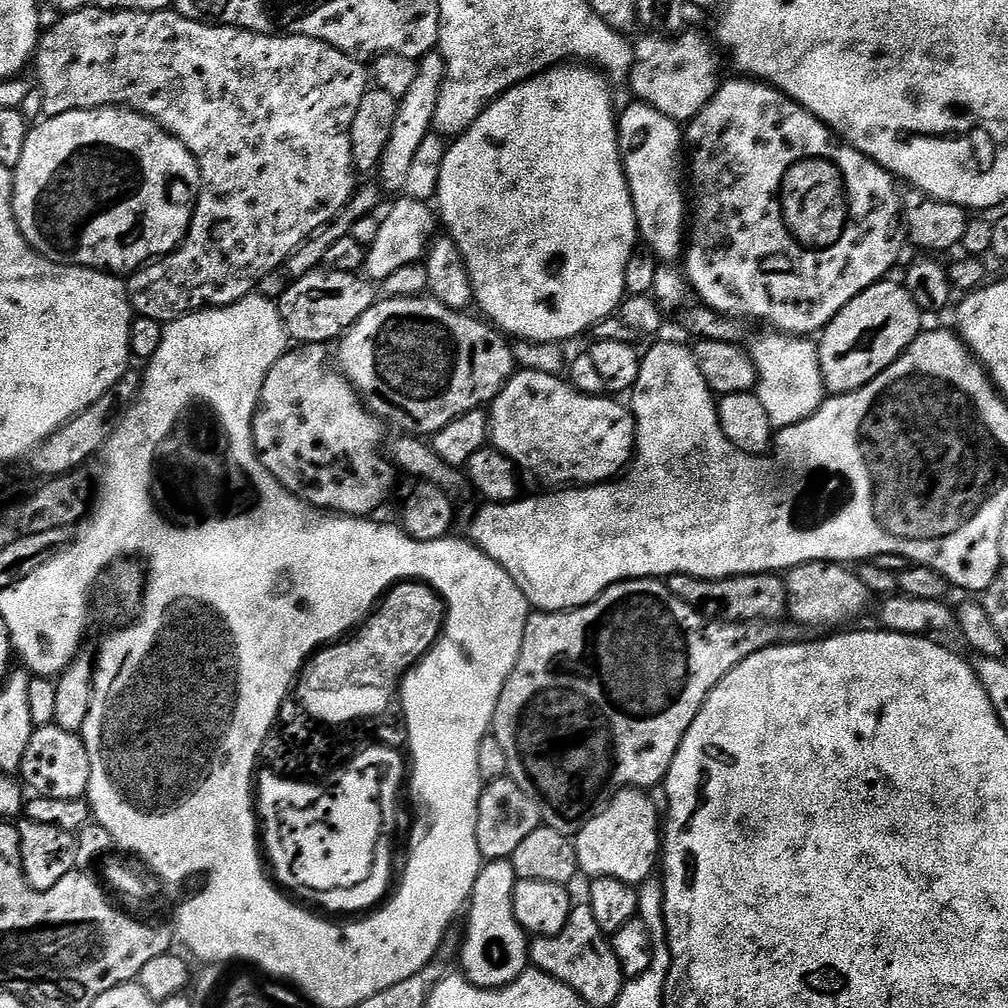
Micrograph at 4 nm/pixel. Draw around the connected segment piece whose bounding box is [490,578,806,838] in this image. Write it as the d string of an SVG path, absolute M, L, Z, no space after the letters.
M656 578L623 580L617 584L611 584L601 596L594 598L594 602L581 608L569 608L567 612L533 611L526 622L518 662L498 698L498 706L492 719L490 732L498 738L498 743L501 744L506 754L508 776L522 790L526 790L526 794L530 794L530 798L538 806L543 827L558 830L563 836L569 838L575 837L580 827L588 821L589 816L597 811L598 805L605 799L604 791L607 790L611 780L613 789L616 790L621 788L652 790L655 784L656 787L663 785L682 738L690 730L694 718L700 713L706 698L718 686L718 682L722 682L722 678L730 674L734 666L738 666L746 658L762 650L775 648L778 644L798 644L805 639L805 625L795 622L784 623L783 619L749 620L747 622L723 618L706 619L703 612L697 612L689 604L679 600L668 588L667 583Z

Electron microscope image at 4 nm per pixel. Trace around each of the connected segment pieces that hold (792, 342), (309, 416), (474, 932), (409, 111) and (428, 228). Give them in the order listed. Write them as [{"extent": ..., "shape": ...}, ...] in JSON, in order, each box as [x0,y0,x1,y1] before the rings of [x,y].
[{"extent":[750,334,826,429],"shape":[[[768,334],[751,341],[750,355],[756,367],[754,394],[766,409],[773,429],[789,428],[810,418],[825,402],[826,389],[817,341],[803,336]]]},{"extent":[252,344,397,518],"shape":[[[306,344],[303,346],[293,347],[285,352],[282,358],[278,358],[278,362],[274,362],[274,366],[270,366],[270,374],[266,374],[266,382],[262,386],[262,394],[260,395],[260,404],[256,408],[254,414],[254,422],[252,423],[252,437],[254,438],[254,446],[256,453],[260,456],[262,466],[266,466],[266,470],[270,470],[270,474],[277,480],[280,485],[303,500],[305,505],[314,507],[316,510],[327,510],[332,514],[342,516],[355,516],[357,518],[368,518],[376,512],[388,500],[388,495],[392,492],[392,487],[396,484],[397,473],[394,471],[392,461],[382,451],[382,445],[385,443],[386,431],[385,425],[364,407],[364,401],[360,399],[359,392],[353,388],[352,383],[345,380],[343,375],[335,367],[328,368],[328,351],[329,349],[322,344]]]},{"extent":[460,859,530,988],"shape":[[[511,859],[490,860],[481,867],[472,887],[470,903],[466,908],[468,929],[464,932],[464,945],[460,948],[460,964],[464,967],[461,968],[463,975],[468,977],[469,982],[480,988],[504,988],[507,984],[513,984],[530,967],[530,936],[517,922],[512,901],[512,891],[517,879]]]},{"extent":[378,52,445,192],"shape":[[[438,52],[428,53],[418,62],[418,66],[419,72],[414,78],[413,85],[410,86],[409,93],[400,98],[398,118],[394,122],[393,133],[390,134],[390,141],[380,160],[378,177],[380,176],[381,187],[386,192],[403,191],[414,154],[433,129],[432,122],[438,106],[438,96],[445,80],[445,62]]]},{"extent":[363,195,438,282],"shape":[[[407,195],[401,199],[385,216],[382,216],[378,226],[378,238],[374,238],[374,242],[367,245],[363,271],[367,279],[373,282],[382,282],[390,278],[390,274],[394,274],[394,270],[400,269],[401,266],[421,263],[428,255],[428,245],[437,235],[438,216],[433,205]]]}]

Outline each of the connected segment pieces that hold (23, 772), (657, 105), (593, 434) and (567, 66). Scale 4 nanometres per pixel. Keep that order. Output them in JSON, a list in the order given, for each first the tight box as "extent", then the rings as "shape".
[{"extent":[18,724,90,800],"shape":[[[57,724],[36,728],[30,746],[26,746],[18,776],[28,788],[33,788],[31,791],[37,796],[59,800],[85,799],[90,782],[90,756],[86,754],[83,735],[62,730]]]},{"extent":[628,30,722,122],"shape":[[[689,30],[680,32],[675,38],[664,34],[644,35],[634,44],[636,61],[628,79],[631,95],[639,103],[654,106],[654,110],[666,114],[671,120],[690,122],[712,101],[722,83],[721,53],[717,45],[702,33]]]},{"extent":[490,371,638,486],"shape":[[[517,371],[505,382],[504,389],[496,395],[496,399],[493,400],[490,405],[491,447],[498,449],[502,454],[506,454],[506,458],[510,458],[521,473],[529,472],[530,475],[537,476],[540,480],[545,480],[545,482],[548,483],[548,486],[591,486],[611,481],[613,478],[619,477],[621,473],[629,467],[630,461],[634,456],[634,449],[638,444],[637,417],[633,415],[633,413],[631,416],[631,414],[616,400],[619,399],[582,394],[577,388],[572,387],[567,379],[561,378],[561,380],[559,380],[558,377],[551,376],[548,372]]]},{"extent":[435,62,638,344],"shape":[[[584,62],[557,64],[555,68],[548,68],[537,76],[529,76],[518,86],[502,93],[461,136],[455,137],[447,145],[435,199],[440,202],[438,216],[443,227],[444,224],[448,227],[445,228],[447,235],[452,237],[458,250],[462,250],[475,303],[478,308],[480,304],[481,310],[485,312],[483,315],[509,337],[517,336],[532,344],[560,344],[563,340],[572,340],[575,336],[582,335],[583,332],[584,335],[591,333],[595,324],[609,319],[619,309],[620,302],[626,295],[626,262],[630,262],[632,253],[637,251],[638,233],[634,202],[624,173],[624,159],[620,156],[618,109],[614,103],[614,89],[608,83],[607,75],[599,68]]]}]

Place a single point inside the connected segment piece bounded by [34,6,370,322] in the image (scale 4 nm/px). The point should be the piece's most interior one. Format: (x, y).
(267, 118)

